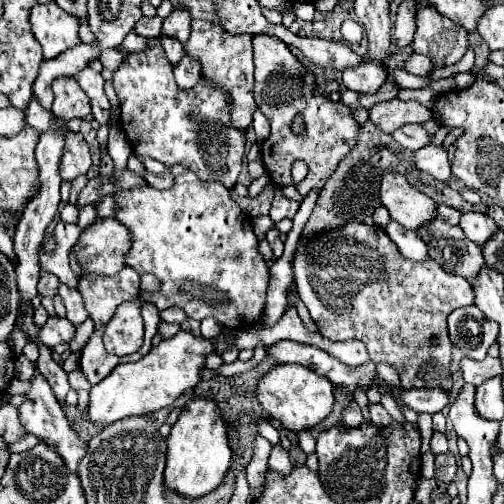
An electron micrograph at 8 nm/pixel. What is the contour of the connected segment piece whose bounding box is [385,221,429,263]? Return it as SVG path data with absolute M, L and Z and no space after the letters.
M389 221L389 225L385 227L385 233L399 247L401 255L407 257L409 261L417 263L417 261L427 261L429 259L427 243L421 237L417 237L415 233L409 233L407 229L401 229L401 225L397 225L395 221Z

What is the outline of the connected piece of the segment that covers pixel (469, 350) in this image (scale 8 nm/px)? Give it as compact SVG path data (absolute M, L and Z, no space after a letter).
M475 305L455 309L447 323L451 343L457 345L465 357L475 361L485 359L487 349L497 339L497 325L493 325L493 321L485 321L485 315Z

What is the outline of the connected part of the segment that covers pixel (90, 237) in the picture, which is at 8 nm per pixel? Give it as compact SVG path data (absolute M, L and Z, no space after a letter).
M117 219L89 225L73 247L83 273L117 275L125 267L125 255L131 249L129 233Z

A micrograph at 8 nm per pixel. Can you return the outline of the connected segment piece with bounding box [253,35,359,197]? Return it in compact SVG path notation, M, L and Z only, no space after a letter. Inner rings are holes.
M255 35L253 37L253 63L255 63L255 103L259 111L269 119L271 123L271 135L261 145L263 163L273 179L275 185L291 185L291 165L295 159L303 159L309 165L309 175L297 183L297 191L301 197L307 197L313 189L321 191L333 171L337 169L337 163L357 145L359 137L359 125L353 119L349 107L345 107L341 101L333 103L325 95L315 95L313 85L315 77L297 61L297 57L289 51L289 47L269 35ZM295 113L303 113L307 131L303 135L291 133L291 119Z

